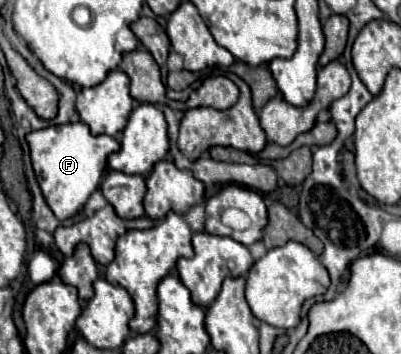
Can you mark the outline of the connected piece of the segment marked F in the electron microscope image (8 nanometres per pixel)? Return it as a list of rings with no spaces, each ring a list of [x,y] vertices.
[[[84,123],[54,125],[28,133],[32,165],[48,207],[58,219],[68,219],[82,209],[88,195],[98,189],[106,169],[106,157],[118,151],[118,141],[110,135],[92,135]]]

